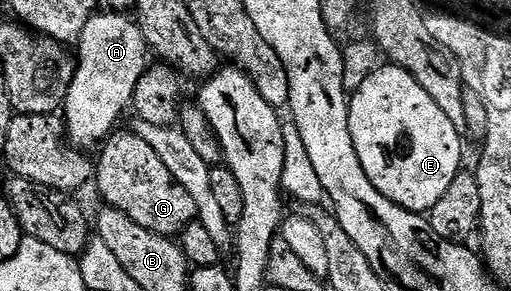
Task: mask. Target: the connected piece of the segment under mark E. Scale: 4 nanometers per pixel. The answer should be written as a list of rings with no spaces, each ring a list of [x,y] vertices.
[[[393,63],[369,73],[349,98],[348,127],[372,187],[413,213],[429,214],[463,168],[462,136],[408,71]]]

